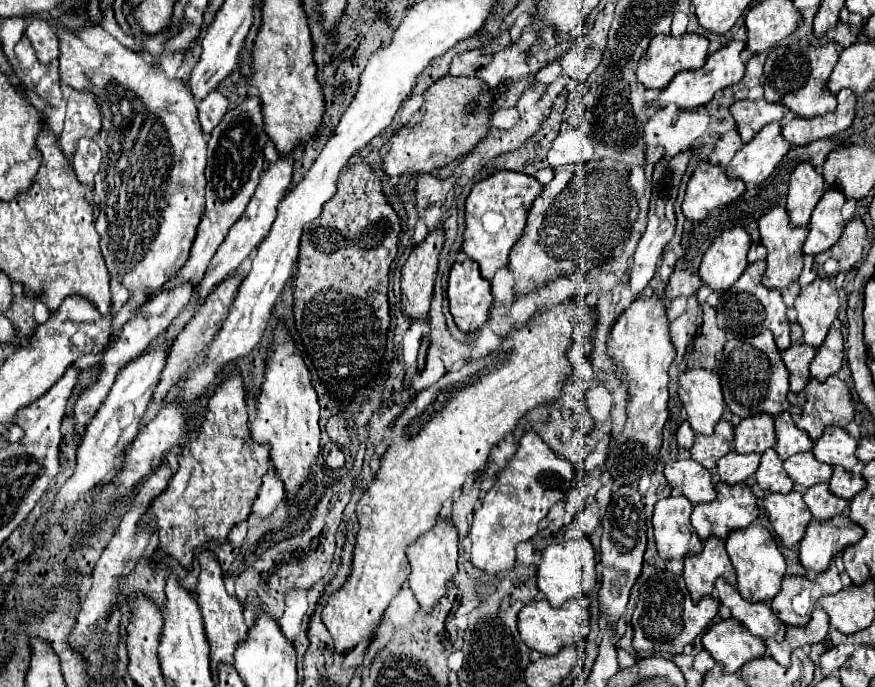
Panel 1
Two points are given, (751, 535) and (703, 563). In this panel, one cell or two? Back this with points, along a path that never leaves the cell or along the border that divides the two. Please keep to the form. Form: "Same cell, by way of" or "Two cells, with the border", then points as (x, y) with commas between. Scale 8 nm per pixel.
Two cells, with the border (725, 541), (726, 552), (728, 553), (728, 556), (730, 557), (730, 562), (732, 563), (732, 566), (734, 567), (734, 570), (737, 574), (737, 587)

